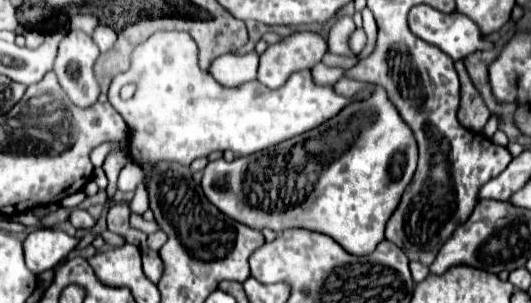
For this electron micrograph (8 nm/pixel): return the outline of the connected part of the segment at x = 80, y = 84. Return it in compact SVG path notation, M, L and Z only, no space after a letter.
M81 31L67 33L59 43L53 71L67 97L81 109L95 105L101 93L93 71L97 57L97 45Z

